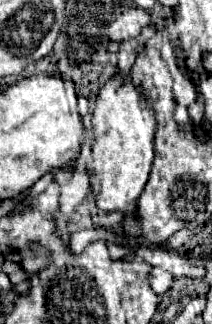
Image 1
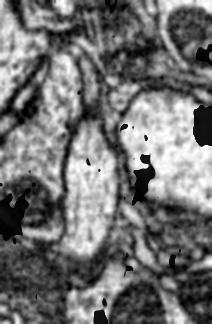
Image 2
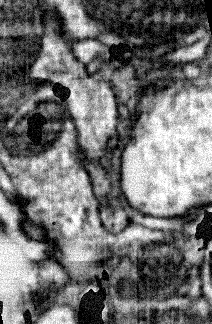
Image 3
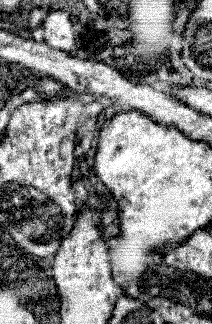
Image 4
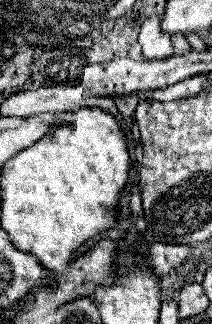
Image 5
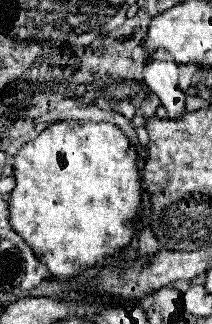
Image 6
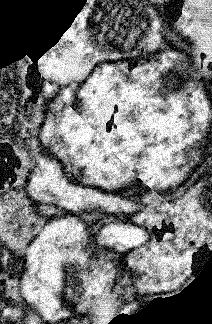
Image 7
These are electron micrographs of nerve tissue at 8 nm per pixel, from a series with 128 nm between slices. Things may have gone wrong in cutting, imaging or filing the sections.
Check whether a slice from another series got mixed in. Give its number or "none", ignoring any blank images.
none

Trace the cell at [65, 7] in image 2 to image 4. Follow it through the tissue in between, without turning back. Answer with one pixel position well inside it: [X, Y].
[57, 27]

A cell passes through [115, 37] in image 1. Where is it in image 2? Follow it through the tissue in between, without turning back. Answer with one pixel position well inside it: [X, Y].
[34, 17]

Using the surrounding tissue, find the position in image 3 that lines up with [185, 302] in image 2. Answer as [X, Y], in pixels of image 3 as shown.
[151, 10]

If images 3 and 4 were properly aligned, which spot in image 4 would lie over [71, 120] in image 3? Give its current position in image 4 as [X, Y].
[67, 212]

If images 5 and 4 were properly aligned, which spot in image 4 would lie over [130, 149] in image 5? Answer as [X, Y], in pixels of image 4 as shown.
[82, 158]

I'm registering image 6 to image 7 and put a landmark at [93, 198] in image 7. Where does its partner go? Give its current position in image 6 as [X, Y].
[135, 129]

